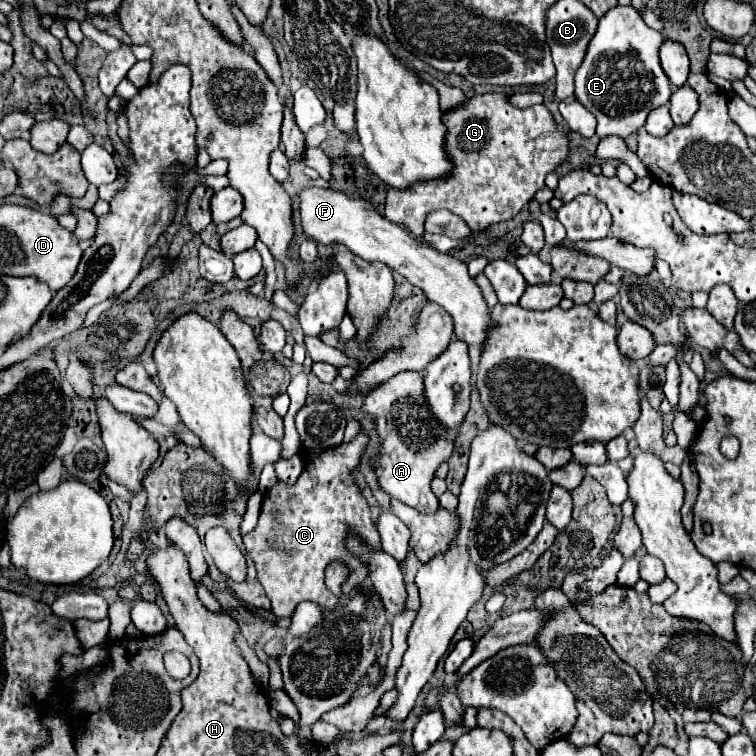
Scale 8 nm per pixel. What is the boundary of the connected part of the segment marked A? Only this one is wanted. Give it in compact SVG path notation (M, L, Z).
M401 371L365 395L361 411L375 417L375 429L381 439L379 453L373 459L373 471L379 487L391 497L397 497L423 513L433 513L439 505L439 499L433 495L429 483L435 469L449 459L453 451L453 439L449 437L449 431L445 431L445 427L441 427L441 423L429 415L429 405L423 401L423 397L423 373Z

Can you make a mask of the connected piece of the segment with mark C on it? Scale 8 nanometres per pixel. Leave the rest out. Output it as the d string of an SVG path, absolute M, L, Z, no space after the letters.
M359 433L351 443L327 449L315 457L305 455L305 469L297 483L287 485L277 481L263 497L259 523L243 537L243 543L257 565L257 579L271 601L273 615L291 617L295 605L301 601L315 601L333 609L339 599L325 587L325 569L333 561L345 563L349 569L341 585L341 593L345 595L353 595L357 585L367 577L365 565L343 545L345 533L353 531L373 547L381 547L369 505L359 495L355 479L351 477L351 471L359 465L365 443L367 435Z

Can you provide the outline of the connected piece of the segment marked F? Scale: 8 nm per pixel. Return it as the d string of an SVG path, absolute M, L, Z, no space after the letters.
M305 187L301 191L301 229L307 239L321 245L345 245L351 253L365 261L385 263L389 269L401 273L409 283L421 287L425 295L439 303L455 323L455 335L467 345L483 345L491 319L483 301L481 289L469 277L467 265L449 253L439 253L435 247L413 235L405 225L391 223L375 211L375 207L359 197L319 187Z

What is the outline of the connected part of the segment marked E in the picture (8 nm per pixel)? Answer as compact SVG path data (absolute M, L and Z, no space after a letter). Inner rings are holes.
M617 5L599 19L597 33L589 41L585 59L575 73L575 97L585 109L589 109L595 115L599 137L605 137L605 135L627 137L645 125L647 113L651 109L669 103L671 83L659 65L659 49L661 49L663 41L665 41L665 37L659 31L647 27L643 23L641 15L637 13L637 9L633 9L633 7Z

